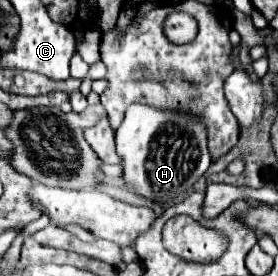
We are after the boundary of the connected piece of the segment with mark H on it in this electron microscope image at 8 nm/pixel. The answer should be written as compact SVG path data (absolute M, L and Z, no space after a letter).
M131 105L125 113L123 125L115 133L115 143L123 163L125 185L133 193L163 205L167 201L183 199L211 165L207 129L197 117L189 113Z

